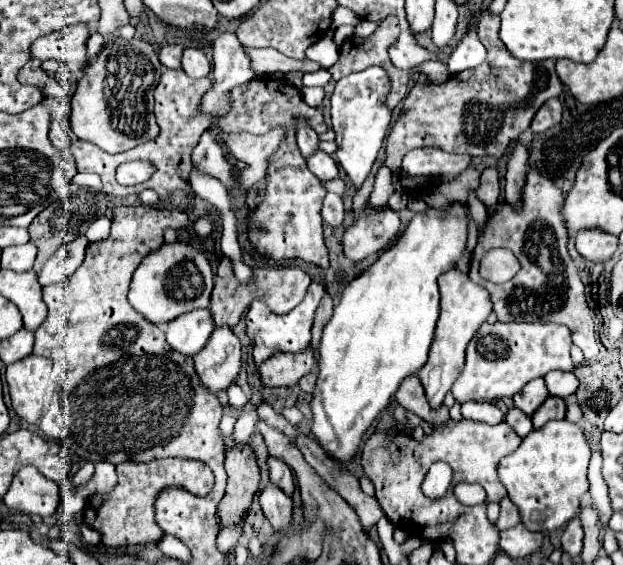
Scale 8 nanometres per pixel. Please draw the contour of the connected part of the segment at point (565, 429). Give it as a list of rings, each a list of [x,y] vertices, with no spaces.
[[[568,419],[550,421],[542,429],[526,435],[520,447],[498,463],[498,477],[508,491],[508,497],[520,507],[524,525],[530,531],[556,531],[564,527],[580,511],[580,499],[589,492],[586,477],[590,447],[582,427]]]

